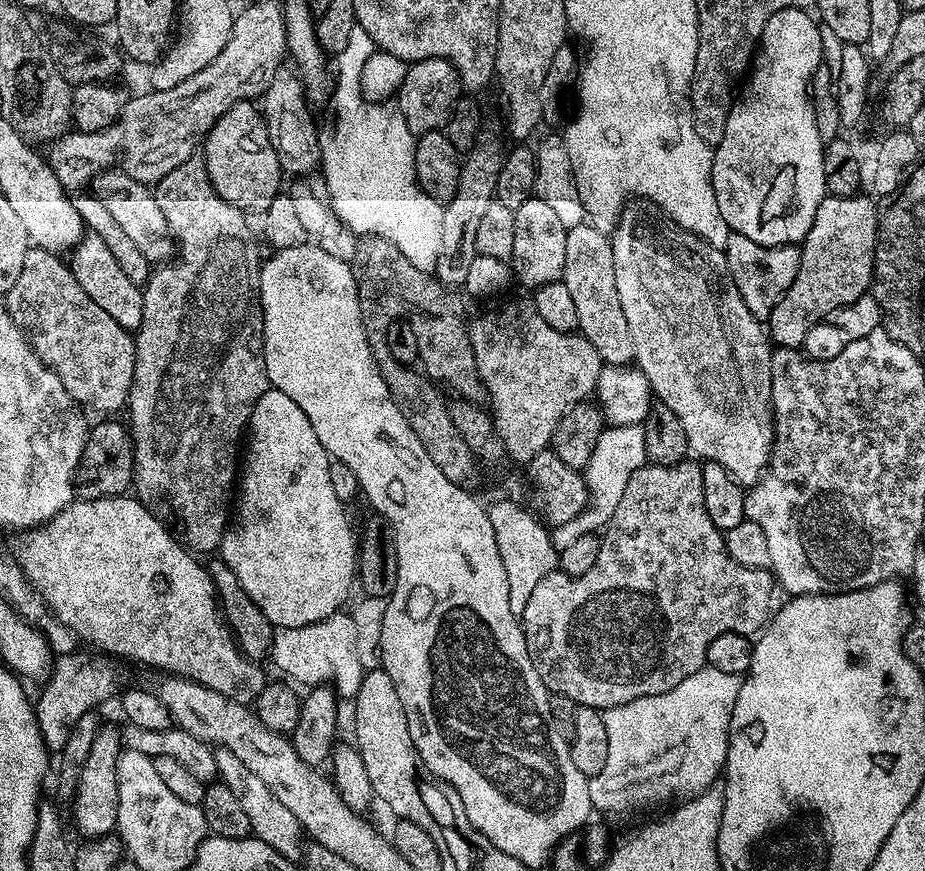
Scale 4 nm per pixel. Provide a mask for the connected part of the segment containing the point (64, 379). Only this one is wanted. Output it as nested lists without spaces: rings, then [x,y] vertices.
[[[43,250],[29,251],[26,262],[22,266],[22,278],[12,288],[11,299],[16,299],[16,308],[11,309],[14,322],[23,328],[28,341],[31,342],[33,350],[42,358],[42,362],[66,386],[66,394],[75,400],[77,404],[85,409],[93,408],[100,414],[116,414],[116,411],[123,409],[128,402],[130,386],[134,378],[134,366],[136,365],[136,342],[133,333],[126,331],[102,306],[98,306],[78,286],[74,274],[70,271],[69,265],[64,264],[59,255]]]

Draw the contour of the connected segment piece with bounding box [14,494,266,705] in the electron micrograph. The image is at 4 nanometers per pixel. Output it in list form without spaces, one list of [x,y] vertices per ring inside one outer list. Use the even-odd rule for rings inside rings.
[[[132,494],[122,496],[111,496],[110,498],[98,498],[97,500],[73,499],[68,507],[64,508],[47,524],[34,528],[23,533],[24,536],[14,547],[14,555],[17,564],[26,574],[26,578],[34,587],[40,591],[40,597],[48,603],[48,609],[81,641],[93,644],[96,650],[112,656],[125,656],[128,660],[133,660],[136,664],[145,664],[148,668],[157,668],[160,674],[171,674],[176,678],[193,680],[199,684],[206,685],[210,690],[218,690],[218,694],[226,694],[232,700],[237,700],[239,704],[251,705],[264,689],[266,677],[259,663],[248,660],[242,655],[232,639],[228,625],[218,615],[218,601],[216,599],[216,587],[212,585],[211,578],[208,577],[207,567],[199,564],[197,557],[179,539],[176,540],[168,533],[168,528],[151,512],[149,505],[145,501]]]

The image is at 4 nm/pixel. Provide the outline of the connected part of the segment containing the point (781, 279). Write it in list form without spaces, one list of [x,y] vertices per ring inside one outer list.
[[[729,231],[722,251],[734,286],[738,290],[738,294],[742,294],[742,302],[746,302],[746,310],[750,310],[750,314],[754,314],[757,320],[767,321],[774,306],[782,298],[782,294],[786,294],[786,290],[790,290],[790,286],[798,274],[799,247],[794,244],[783,244],[773,248],[762,246],[758,242],[750,242],[750,238],[746,238],[742,234]]]

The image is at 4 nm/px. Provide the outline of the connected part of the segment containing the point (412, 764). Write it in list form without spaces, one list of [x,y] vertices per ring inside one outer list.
[[[381,667],[365,671],[364,680],[360,683],[358,694],[354,698],[356,704],[356,741],[354,747],[360,753],[362,762],[366,766],[366,774],[370,778],[375,799],[392,811],[392,816],[399,818],[404,813],[406,800],[412,800],[414,778],[418,772],[418,750],[414,746],[414,738],[410,738],[410,726],[406,726],[406,710],[402,710],[402,702],[398,698],[398,690],[394,690],[394,682],[390,682],[390,674],[386,674]]]

